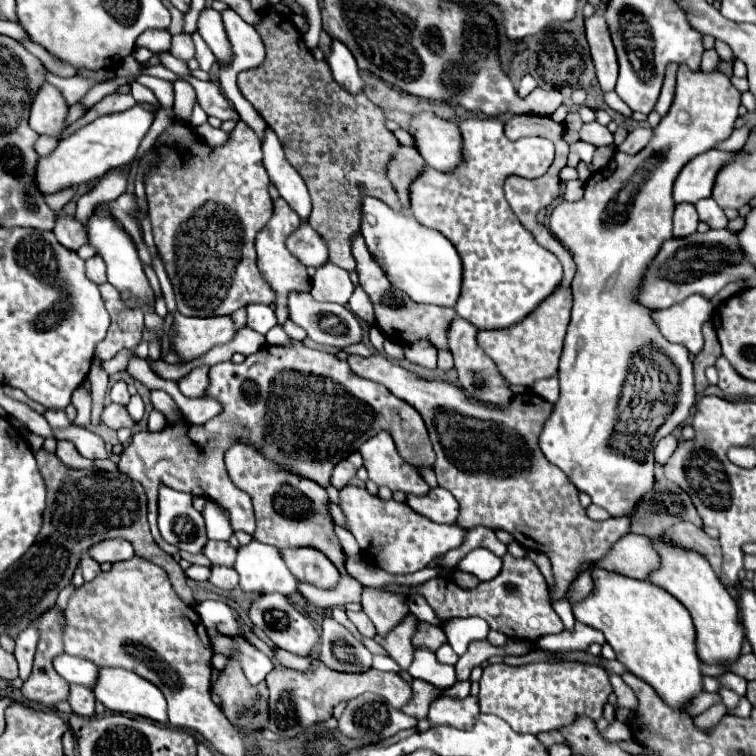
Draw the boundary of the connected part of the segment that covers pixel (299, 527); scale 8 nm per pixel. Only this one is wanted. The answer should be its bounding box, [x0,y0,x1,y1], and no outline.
[224,444,346,576]

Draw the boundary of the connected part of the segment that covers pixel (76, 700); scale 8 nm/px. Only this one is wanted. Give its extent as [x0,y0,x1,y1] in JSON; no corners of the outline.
[68,684,94,716]

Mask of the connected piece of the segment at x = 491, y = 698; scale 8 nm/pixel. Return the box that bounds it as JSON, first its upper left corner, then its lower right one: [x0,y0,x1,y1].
[478,662,612,734]

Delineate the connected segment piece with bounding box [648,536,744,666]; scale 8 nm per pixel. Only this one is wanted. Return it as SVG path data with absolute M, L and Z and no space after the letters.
M662 536L650 538L654 550L660 556L660 566L650 572L648 580L666 592L670 592L678 602L686 606L694 620L696 628L696 652L708 664L726 664L732 666L740 656L740 646L744 640L744 628L738 622L738 606L722 586L718 576L712 572L712 566L700 552L686 550L676 544L666 542Z

